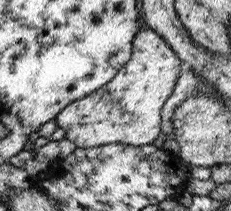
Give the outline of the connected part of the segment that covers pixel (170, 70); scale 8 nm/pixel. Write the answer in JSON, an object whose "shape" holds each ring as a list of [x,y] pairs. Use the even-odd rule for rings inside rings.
{"shape":[[[142,26],[135,33],[132,41],[130,58],[121,69],[104,86],[99,86],[95,91],[85,97],[68,103],[54,117],[54,123],[65,132],[64,138],[71,140],[76,147],[90,148],[107,143],[127,143],[130,145],[144,146],[152,144],[159,135],[161,107],[165,99],[171,95],[173,85],[179,73],[180,59],[173,50],[164,42],[164,39],[152,29]]]}

